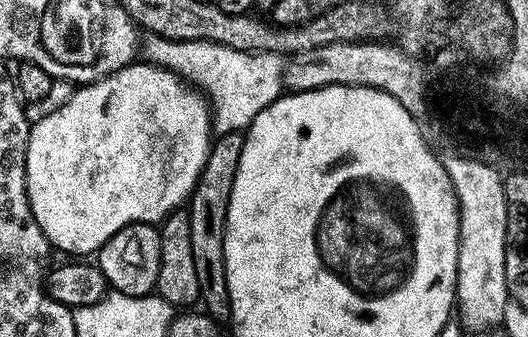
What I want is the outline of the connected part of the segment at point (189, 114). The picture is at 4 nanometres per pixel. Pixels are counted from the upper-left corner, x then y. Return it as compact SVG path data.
M135 63L128 64L122 70L118 70L117 72L111 72L109 76L105 76L103 80L98 80L94 84L86 84L80 87L77 87L75 91L73 91L71 98L69 98L65 104L61 104L59 108L56 109L55 112L51 112L49 116L41 116L39 119L35 121L31 125L30 131L28 133L28 153L26 154L26 186L28 187L28 201L30 202L30 206L32 207L32 217L38 222L38 226L42 231L46 234L46 238L48 239L49 245L53 249L61 248L64 252L73 252L73 257L76 258L88 258L91 254L99 253L100 247L111 238L114 234L118 234L118 230L122 230L127 226L127 224L150 224L153 226L159 225L161 221L163 221L164 217L168 215L170 212L175 212L177 209L181 207L187 201L188 197L191 196L192 191L194 190L194 186L198 183L200 175L203 172L203 167L206 166L208 152L212 148L212 144L214 141L214 132L210 127L210 108L207 103L203 99L196 100L197 93L195 91L190 90L189 85L184 82L176 82L180 84L172 84L172 80L174 81L174 73L168 68L161 68L159 66L151 66L152 68L136 68L137 65Z

